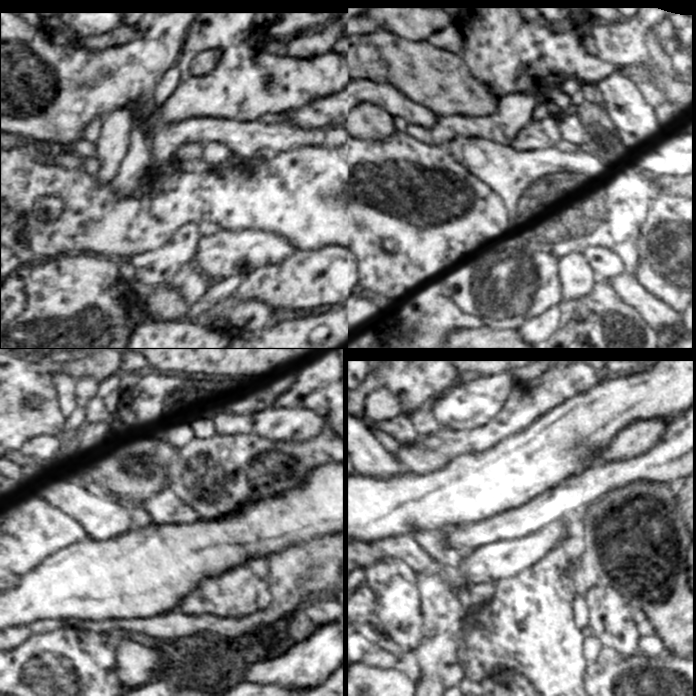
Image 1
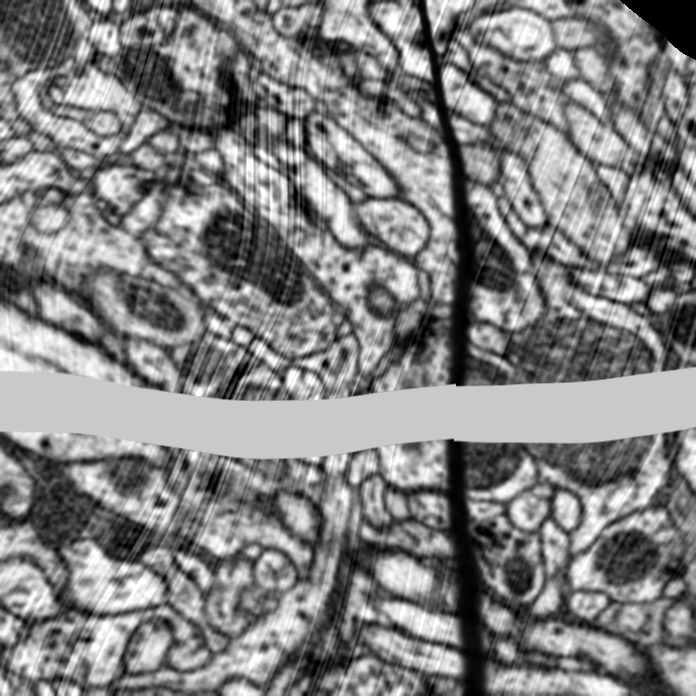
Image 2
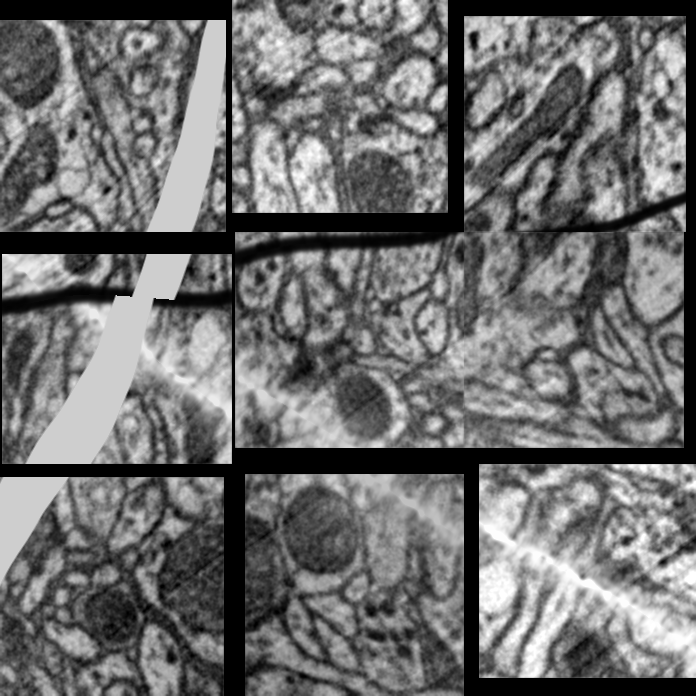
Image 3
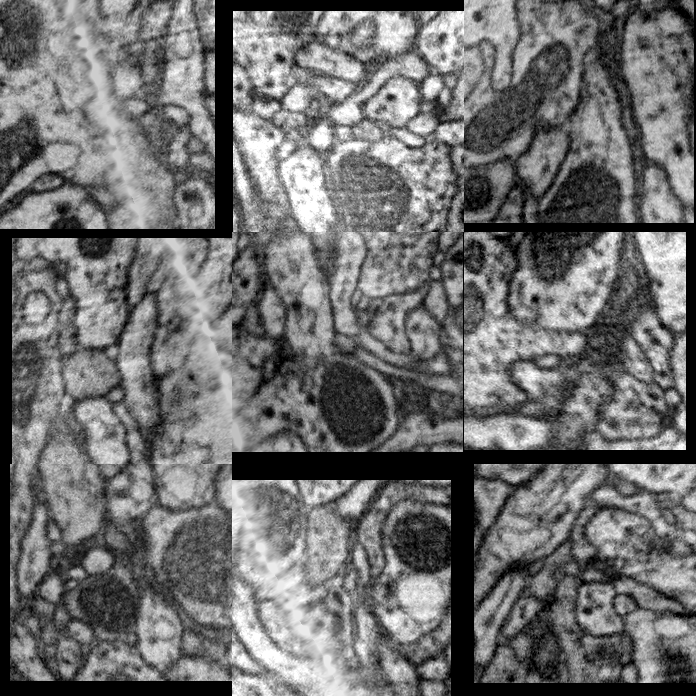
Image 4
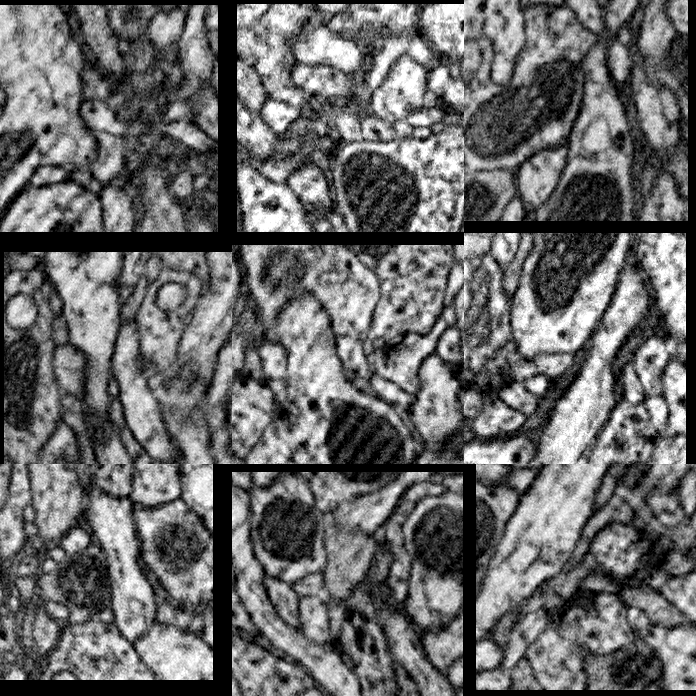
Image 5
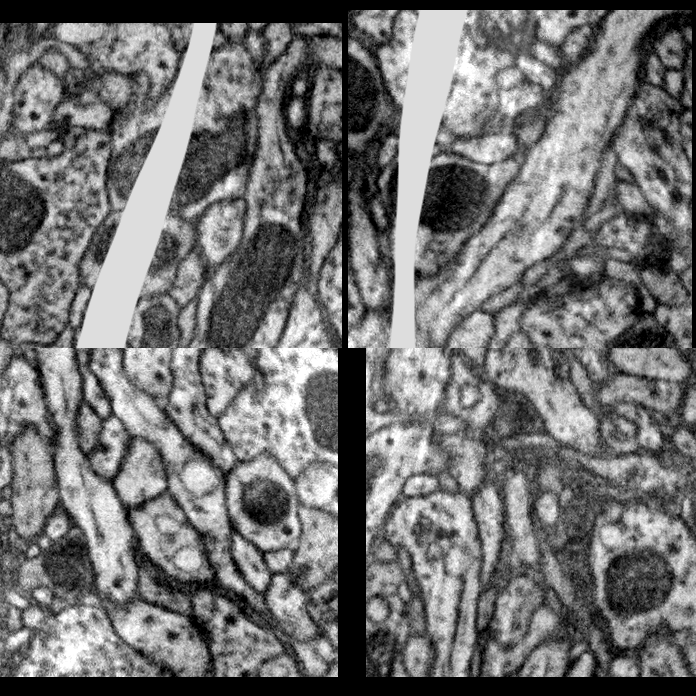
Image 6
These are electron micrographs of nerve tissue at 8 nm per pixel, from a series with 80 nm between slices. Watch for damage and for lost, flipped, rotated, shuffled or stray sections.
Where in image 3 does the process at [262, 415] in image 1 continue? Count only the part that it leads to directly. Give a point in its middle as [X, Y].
[432, 323]

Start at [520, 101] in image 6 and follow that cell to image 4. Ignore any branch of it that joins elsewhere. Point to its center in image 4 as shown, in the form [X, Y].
[475, 336]

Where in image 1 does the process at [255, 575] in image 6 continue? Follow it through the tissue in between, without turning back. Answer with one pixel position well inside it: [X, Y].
[657, 314]

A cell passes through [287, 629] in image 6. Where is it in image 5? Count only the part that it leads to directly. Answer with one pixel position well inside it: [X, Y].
[314, 625]

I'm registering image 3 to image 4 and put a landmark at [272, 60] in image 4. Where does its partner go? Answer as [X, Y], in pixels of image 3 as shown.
[280, 43]

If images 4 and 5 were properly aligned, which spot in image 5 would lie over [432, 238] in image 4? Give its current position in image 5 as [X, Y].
[443, 271]

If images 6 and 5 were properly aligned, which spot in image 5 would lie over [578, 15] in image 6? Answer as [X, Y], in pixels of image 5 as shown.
[557, 343]

